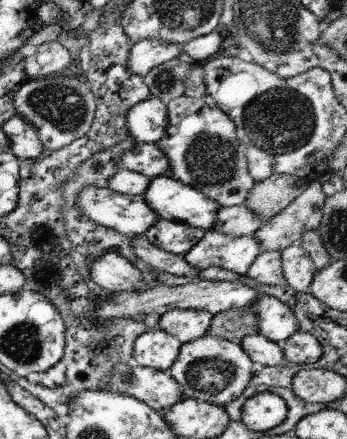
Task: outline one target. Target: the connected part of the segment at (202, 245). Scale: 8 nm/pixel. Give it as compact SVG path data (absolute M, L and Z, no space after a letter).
M210 229L183 257L196 271L218 267L244 276L260 253L253 235L231 237Z

